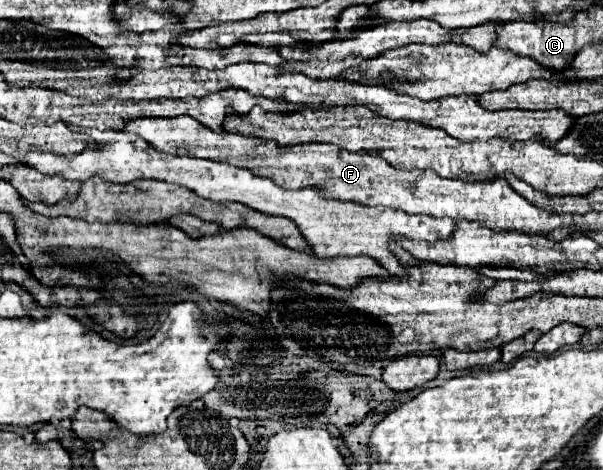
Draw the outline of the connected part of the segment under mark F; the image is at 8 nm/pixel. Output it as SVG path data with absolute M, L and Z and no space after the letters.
M191 116L175 118L135 118L125 122L123 132L131 132L151 142L157 150L207 158L233 164L237 168L247 168L257 176L277 180L281 188L321 188L327 198L353 200L367 206L389 206L403 210L407 214L427 214L433 218L453 218L453 220L479 220L483 226L495 232L519 230L523 234L547 236L553 230L551 216L565 216L545 212L529 204L523 196L511 190L505 178L493 182L461 182L439 178L433 170L399 170L385 162L381 156L371 154L351 154L335 144L297 144L281 148L275 142L257 142L255 136L239 136L229 132L215 132Z

